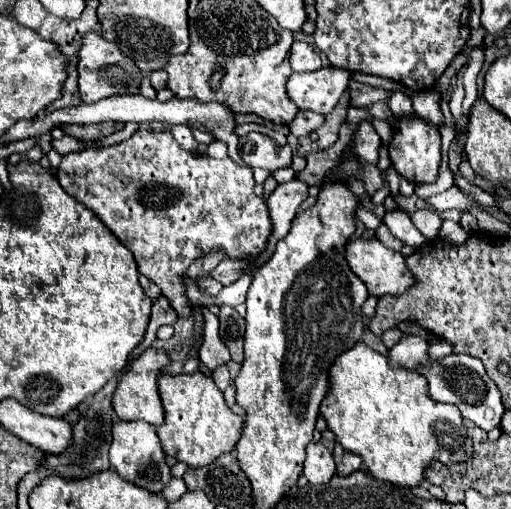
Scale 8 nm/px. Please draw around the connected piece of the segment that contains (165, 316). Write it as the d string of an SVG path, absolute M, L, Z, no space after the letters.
M160 296L156 300L156 304L152 304L152 314L150 314L150 324L146 328L146 334L144 334L144 340L134 348L134 352L130 354L130 360L134 360L136 356L142 354L142 350L146 350L148 346L152 346L152 342L156 340L156 330L164 324L174 324L178 320L178 316L174 316L168 300L164 296Z

